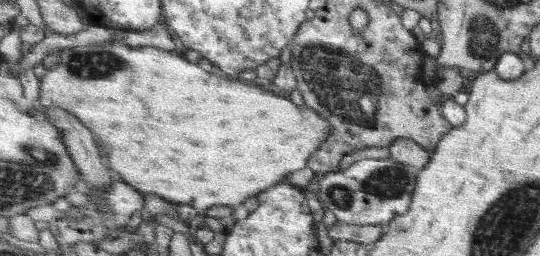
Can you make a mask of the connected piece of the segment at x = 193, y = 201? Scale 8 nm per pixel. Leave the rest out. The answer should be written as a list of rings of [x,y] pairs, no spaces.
[[[121,41],[104,42],[101,45],[89,45],[87,47],[69,47],[61,51],[61,63],[55,68],[51,68],[49,73],[41,79],[42,93],[40,107],[59,106],[67,109],[95,131],[102,155],[112,170],[119,172],[129,185],[137,188],[143,195],[157,194],[165,200],[177,205],[187,204],[196,207],[200,213],[217,207],[218,205],[228,205],[236,207],[244,203],[245,199],[255,197],[257,194],[268,190],[269,187],[276,186],[283,181],[293,171],[299,171],[303,167],[308,167],[308,159],[317,151],[321,143],[329,137],[333,131],[333,126],[325,121],[322,116],[309,106],[297,106],[289,99],[281,97],[271,91],[262,89],[255,83],[249,83],[241,78],[225,78],[209,73],[197,63],[191,63],[189,59],[181,57],[179,53],[171,53],[169,50],[157,49],[157,47],[143,47],[135,49]]]

